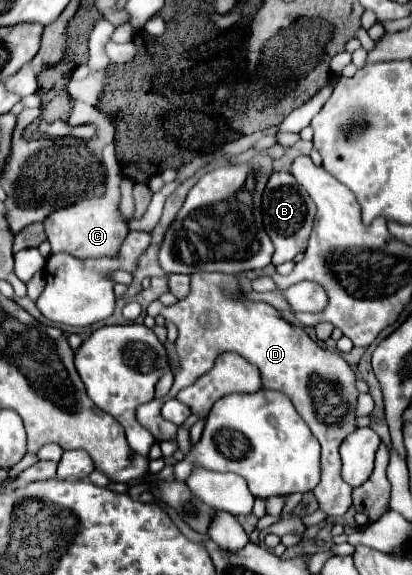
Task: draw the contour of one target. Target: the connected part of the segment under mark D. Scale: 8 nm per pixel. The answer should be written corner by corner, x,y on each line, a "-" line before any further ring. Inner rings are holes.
196,273
192,275
186,299
174,305
162,305
156,300
147,308
147,315
162,315
178,327
176,347
182,371
174,373
174,385
168,397
176,397
180,389
192,385
198,377
210,371
218,353
236,351
246,357
260,369
264,389
286,393
298,415
320,441
322,481
314,489
314,495
328,518
340,517
352,505
352,487
340,477
342,463
338,449
344,437
356,431
356,403
360,395
356,389
356,375
340,353
322,349
302,327
288,323
278,309
268,303
240,303
234,299
236,293
240,293
240,287
234,275

